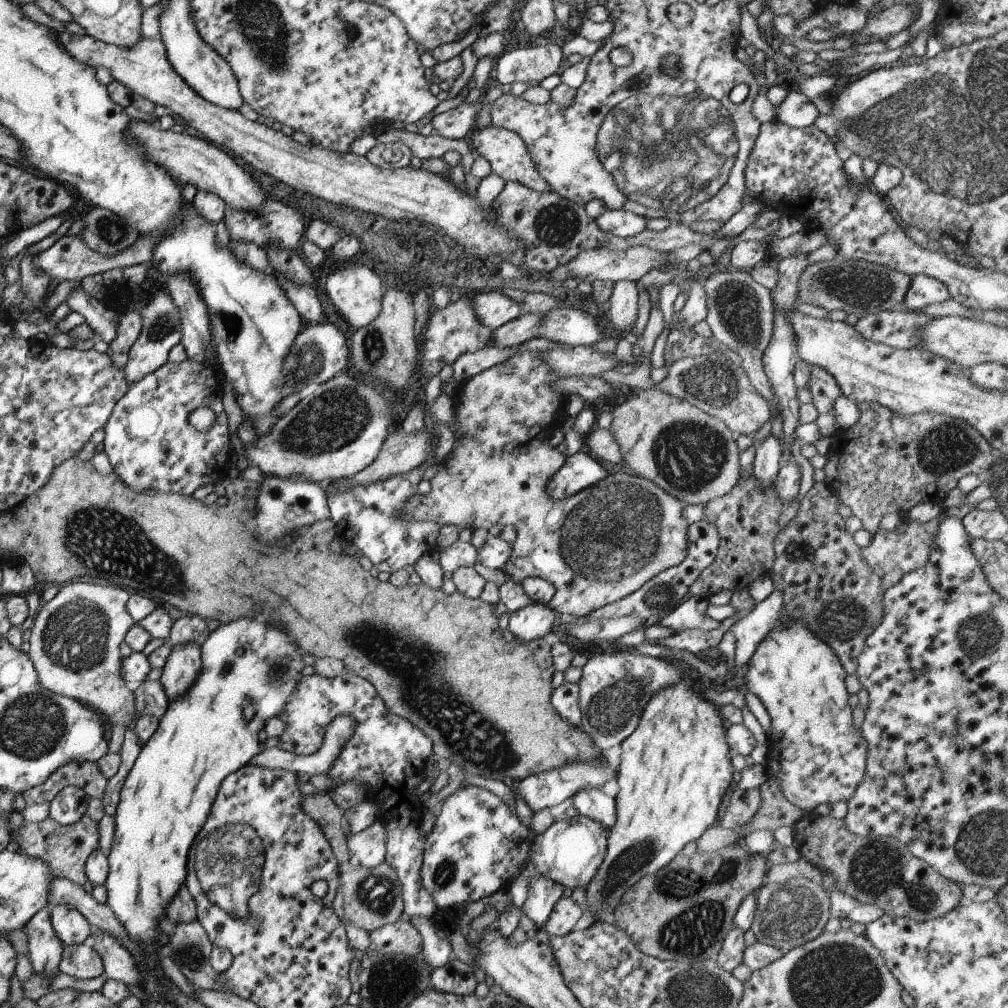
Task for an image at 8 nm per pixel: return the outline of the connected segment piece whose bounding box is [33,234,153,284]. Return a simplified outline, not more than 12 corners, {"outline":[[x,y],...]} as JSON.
{"outline":[[63,235],[33,264],[54,284],[150,264],[151,238],[117,254],[97,254]]}

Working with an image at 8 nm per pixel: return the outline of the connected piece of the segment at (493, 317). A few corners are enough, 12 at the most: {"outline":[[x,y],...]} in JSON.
{"outline":[[501,290],[471,297],[477,322],[492,330],[519,316]]}

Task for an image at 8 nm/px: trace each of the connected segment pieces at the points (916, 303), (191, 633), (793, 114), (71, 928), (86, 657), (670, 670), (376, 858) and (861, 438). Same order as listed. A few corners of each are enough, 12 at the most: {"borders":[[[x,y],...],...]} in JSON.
{"borders":[[[911,277],[902,303],[909,311],[921,310],[950,298],[934,278]],[[188,613],[171,624],[166,642],[201,646],[209,633],[204,620]],[[797,90],[787,92],[775,121],[790,127],[813,125],[817,108]],[[68,904],[49,907],[63,946],[89,941],[92,928]],[[68,581],[25,647],[43,689],[135,718],[119,676],[128,590]],[[626,647],[581,667],[578,727],[605,750],[637,728],[650,694],[681,682]],[[378,820],[346,837],[352,861],[363,868],[384,860],[385,828]],[[856,405],[825,482],[863,530],[993,466],[967,422]]]}

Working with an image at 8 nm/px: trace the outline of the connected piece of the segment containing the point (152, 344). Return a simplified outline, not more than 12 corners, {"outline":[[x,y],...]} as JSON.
{"outline":[[166,291],[130,301],[141,330],[123,376],[139,382],[180,342],[179,308]]}

